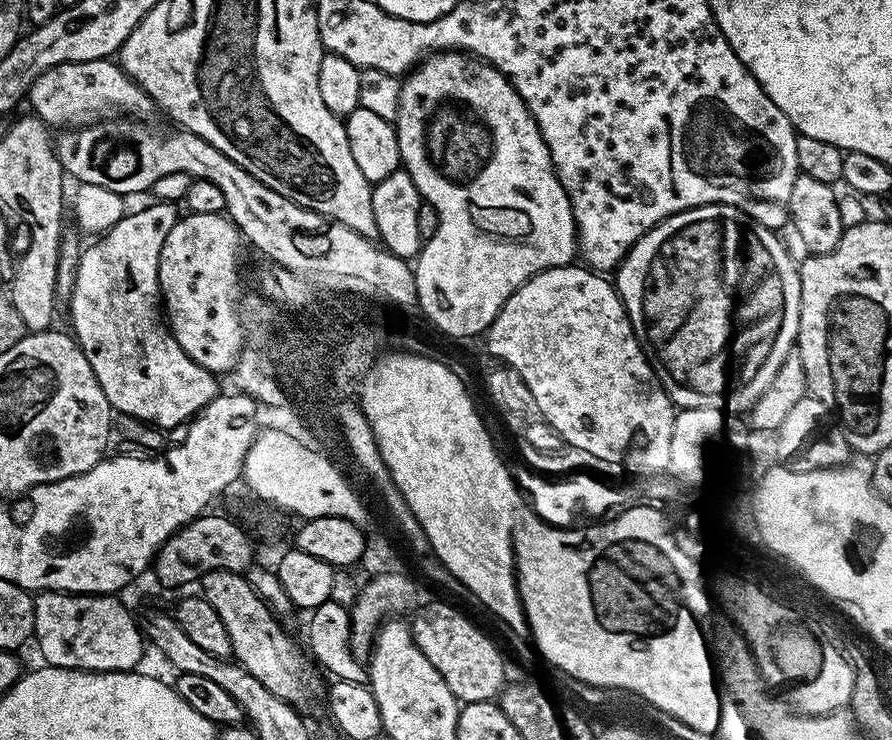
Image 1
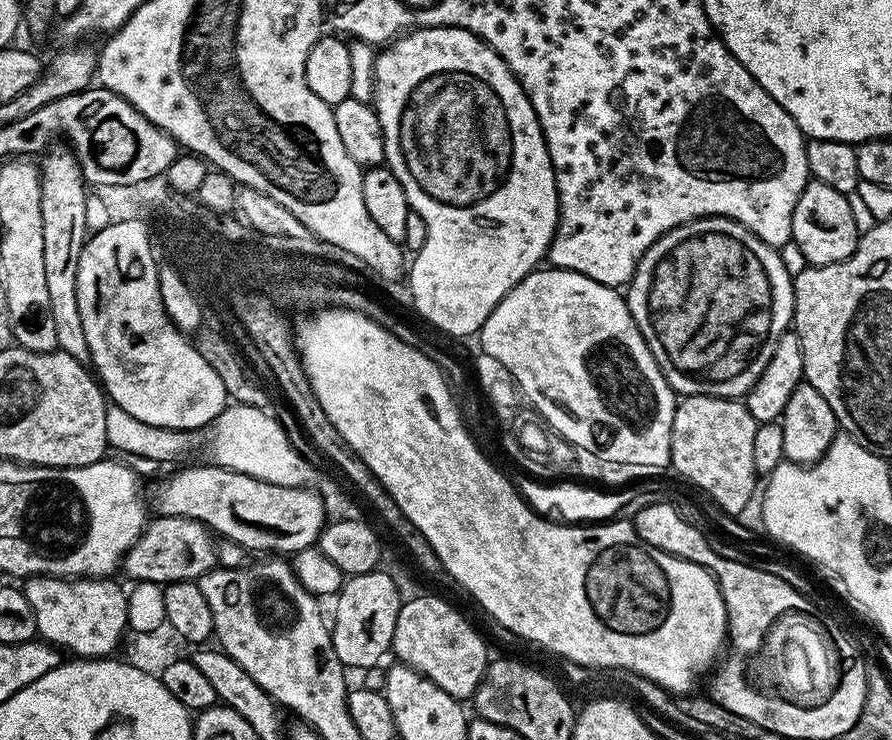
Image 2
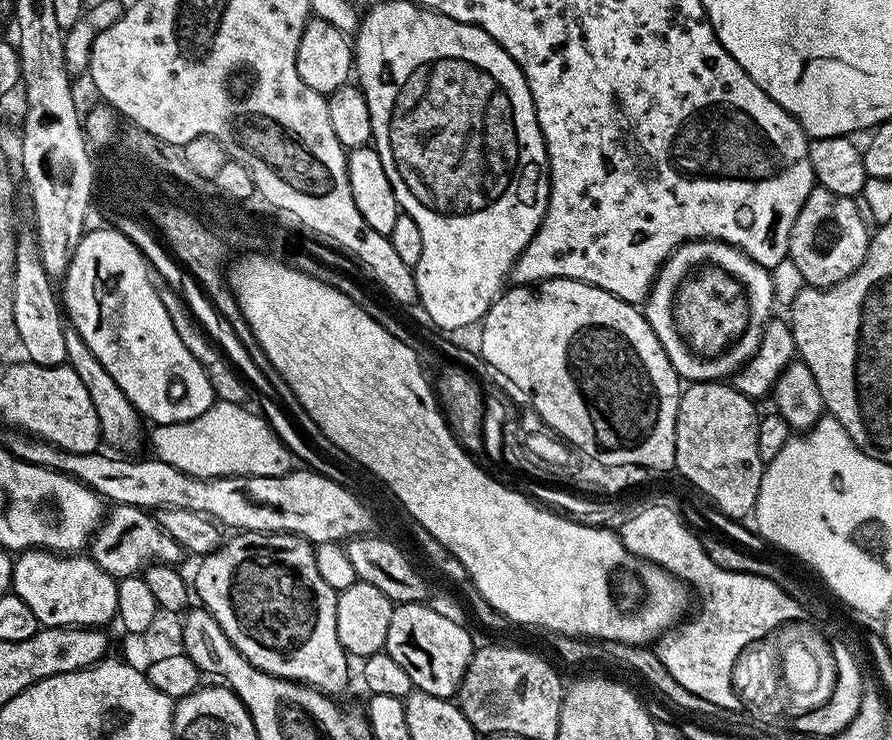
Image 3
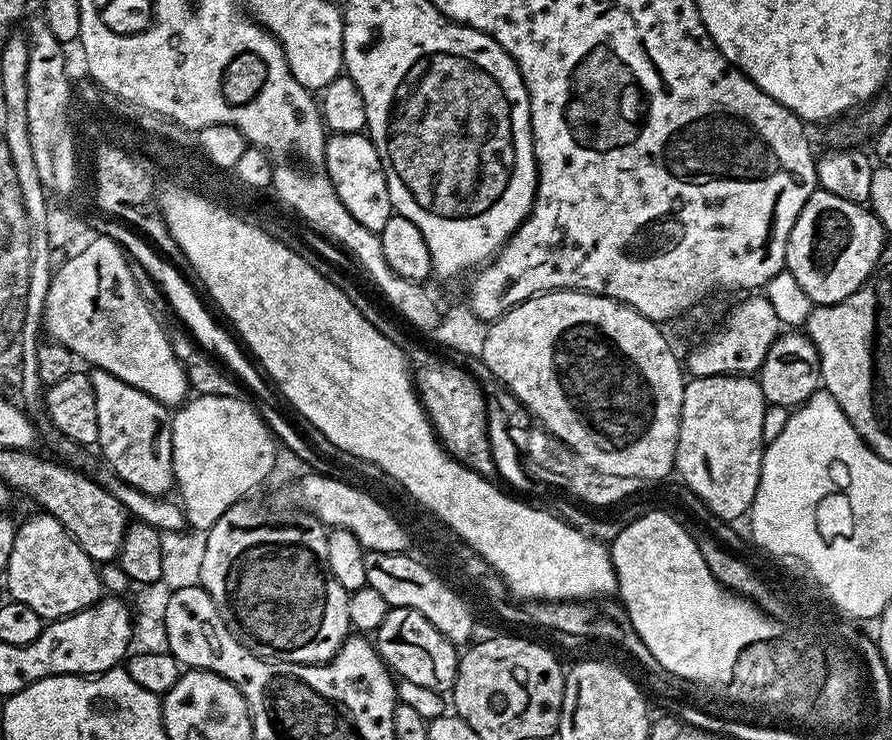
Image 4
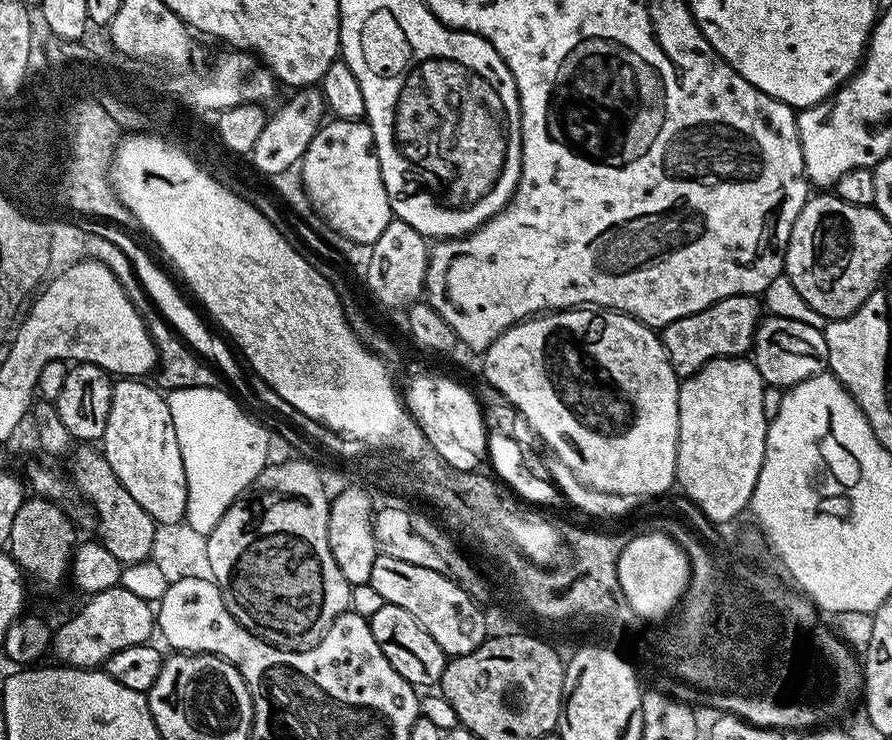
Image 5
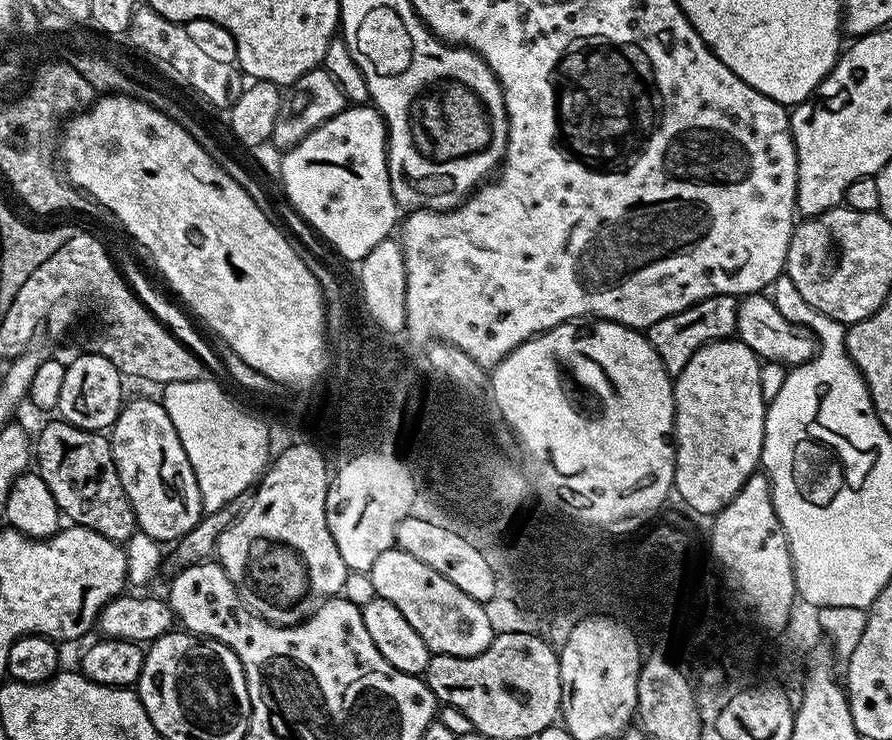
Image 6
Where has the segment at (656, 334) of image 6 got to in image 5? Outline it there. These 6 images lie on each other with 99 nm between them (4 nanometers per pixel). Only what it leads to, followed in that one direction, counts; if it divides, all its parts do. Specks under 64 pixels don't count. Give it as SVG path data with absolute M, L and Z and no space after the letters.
M731 296L722 298L698 314L678 318L659 333L664 343L670 366L677 378L693 376L706 362L723 356L747 357L753 351L756 327L762 319L762 304L755 296Z

